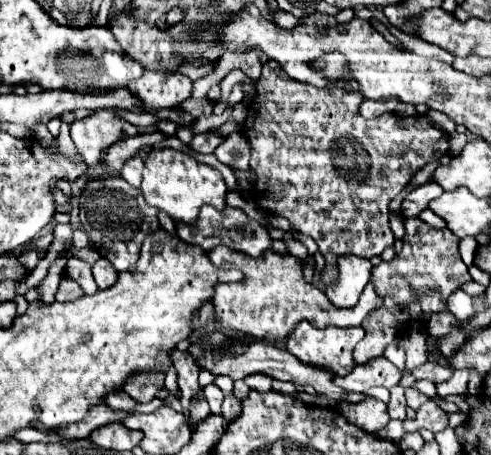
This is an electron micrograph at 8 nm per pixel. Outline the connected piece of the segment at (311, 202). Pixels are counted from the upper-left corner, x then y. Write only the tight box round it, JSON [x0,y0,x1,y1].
[243,61,449,287]

